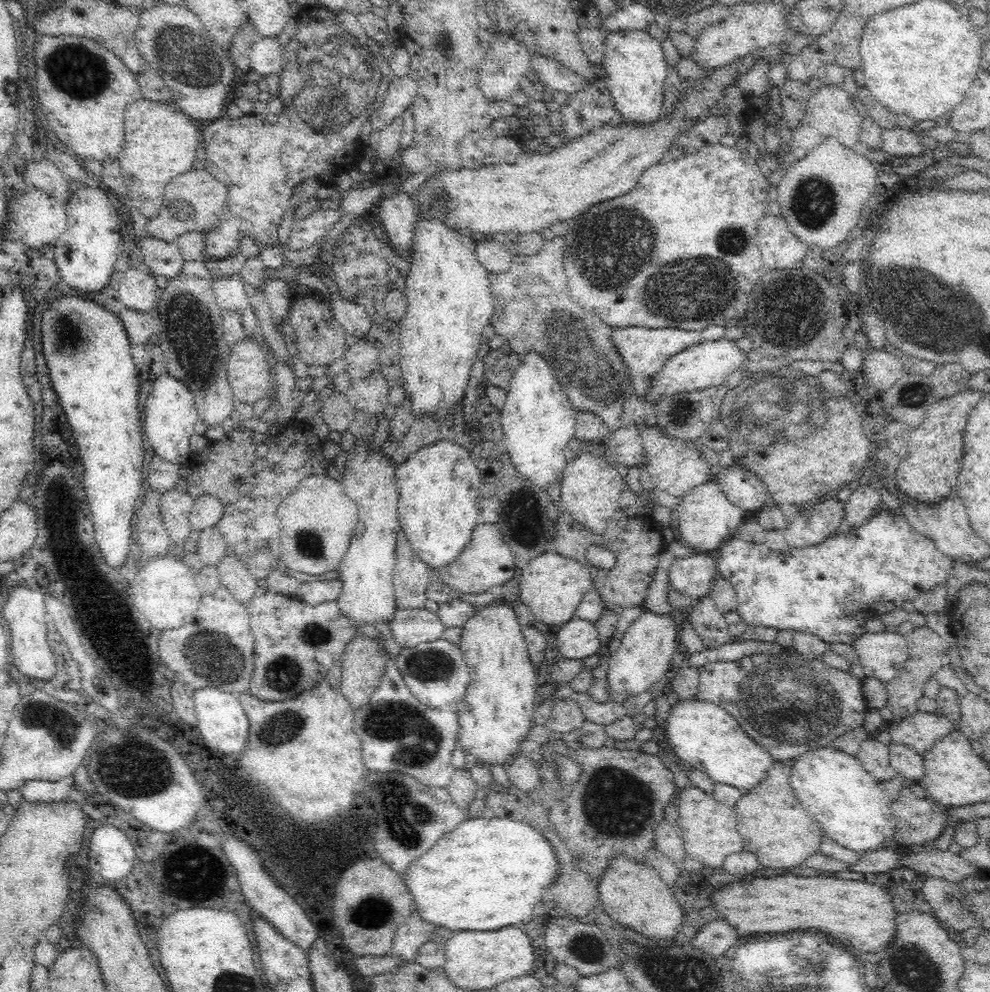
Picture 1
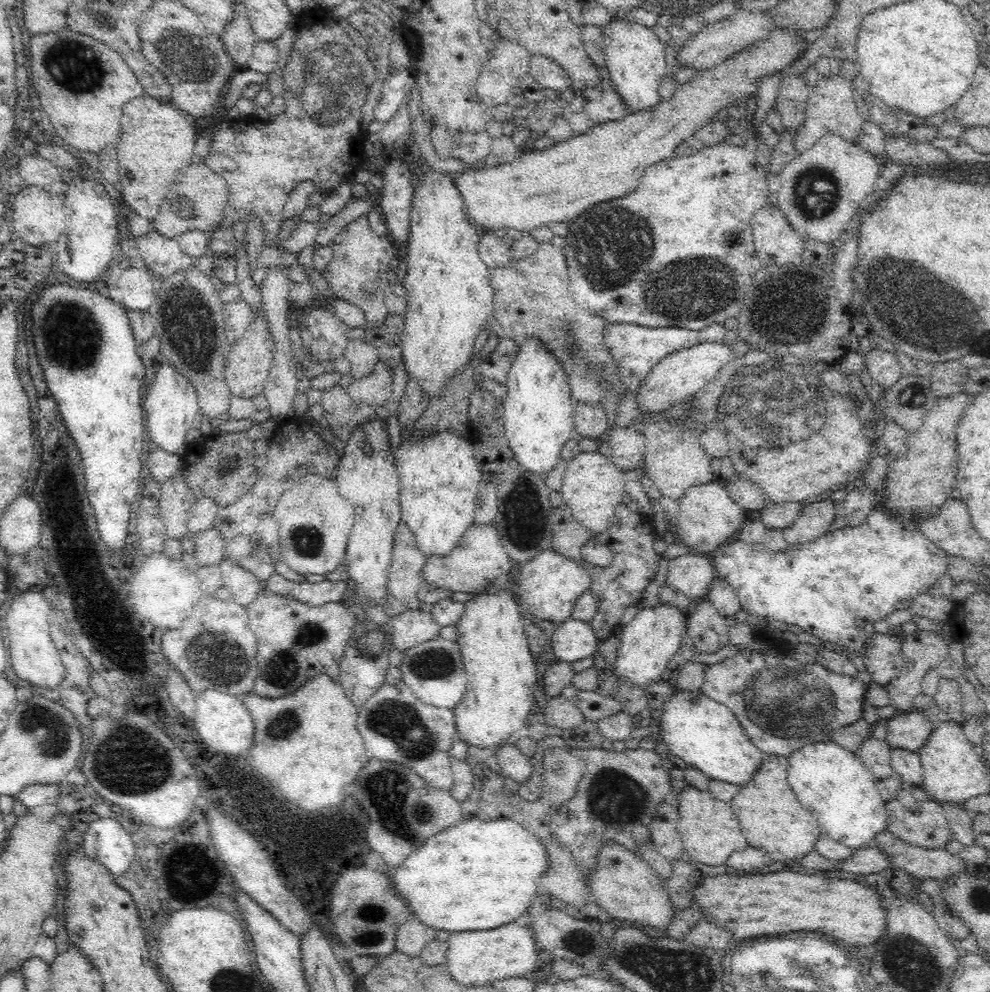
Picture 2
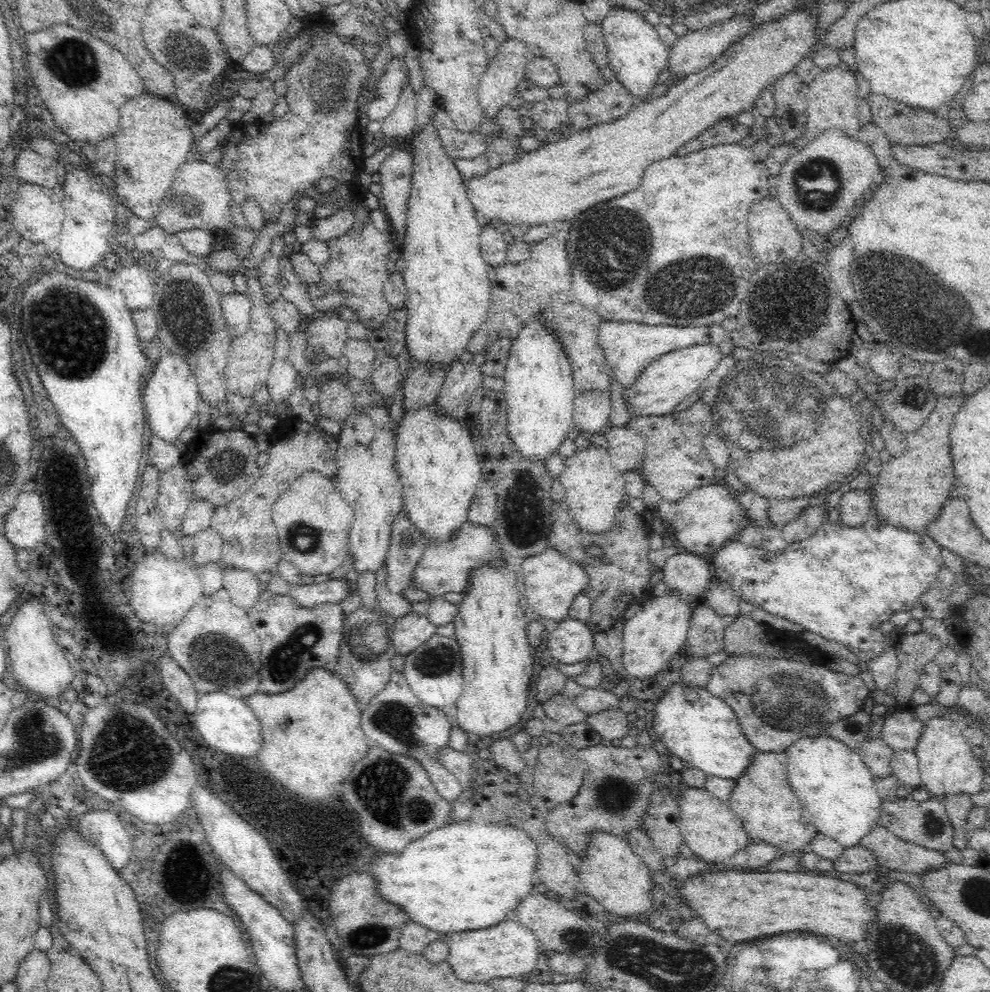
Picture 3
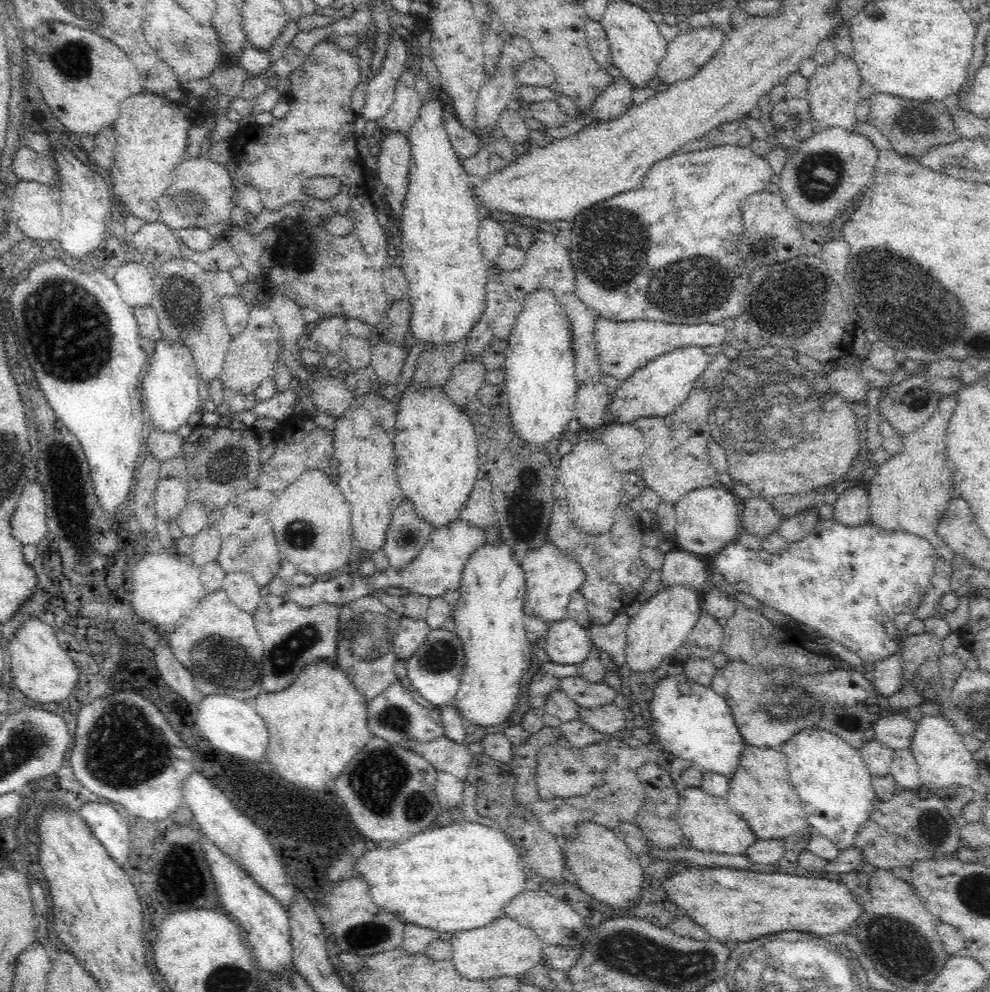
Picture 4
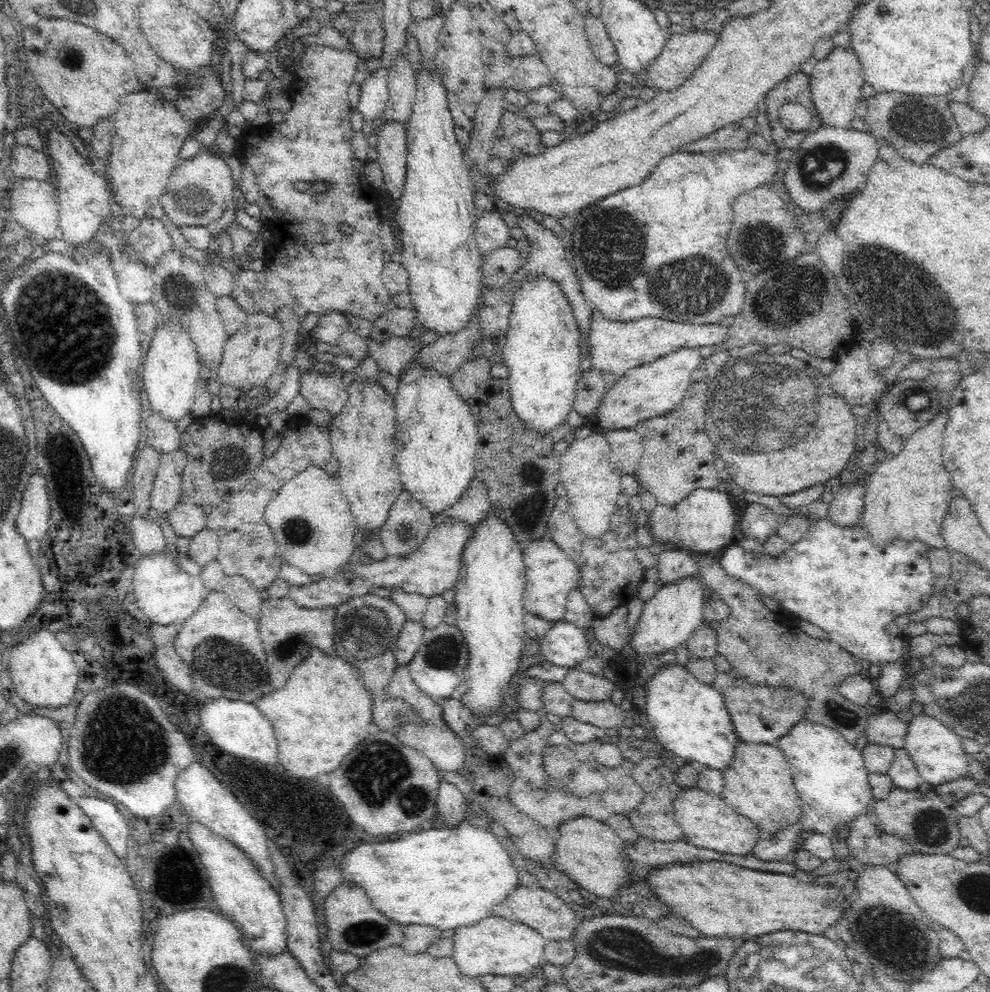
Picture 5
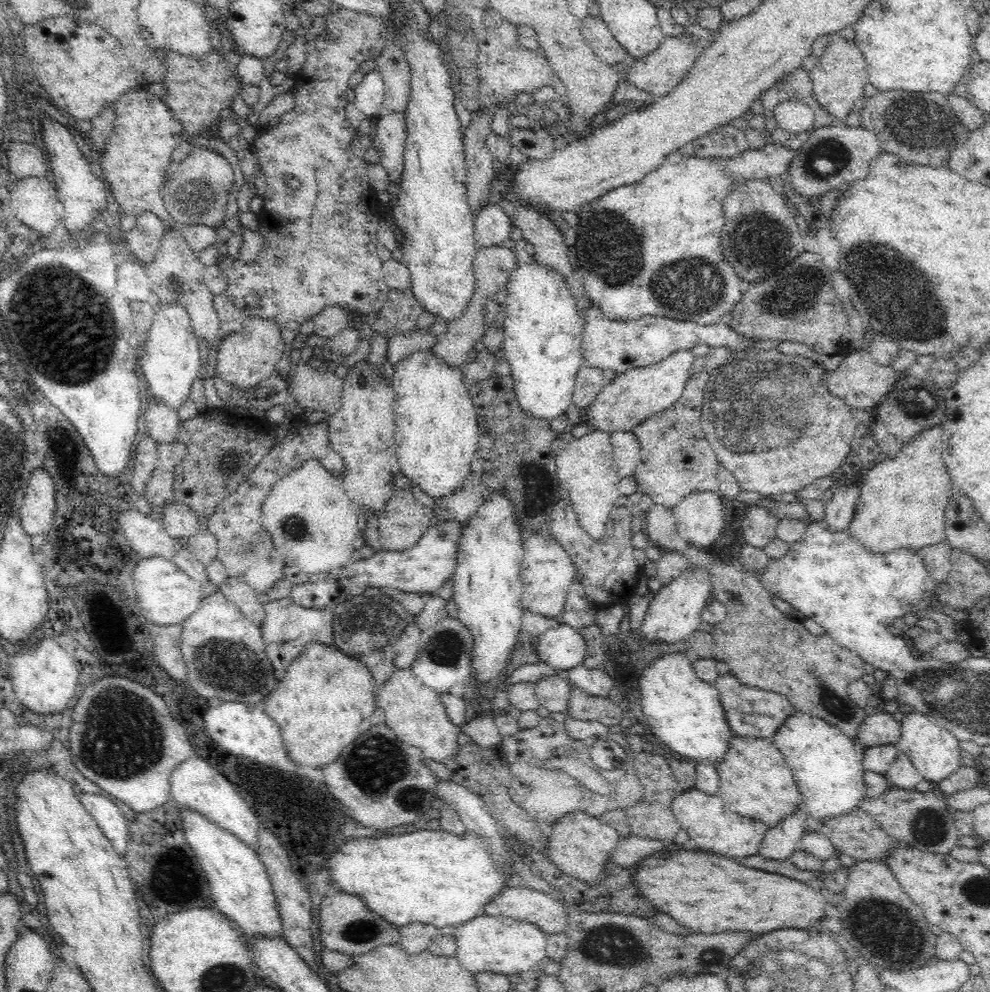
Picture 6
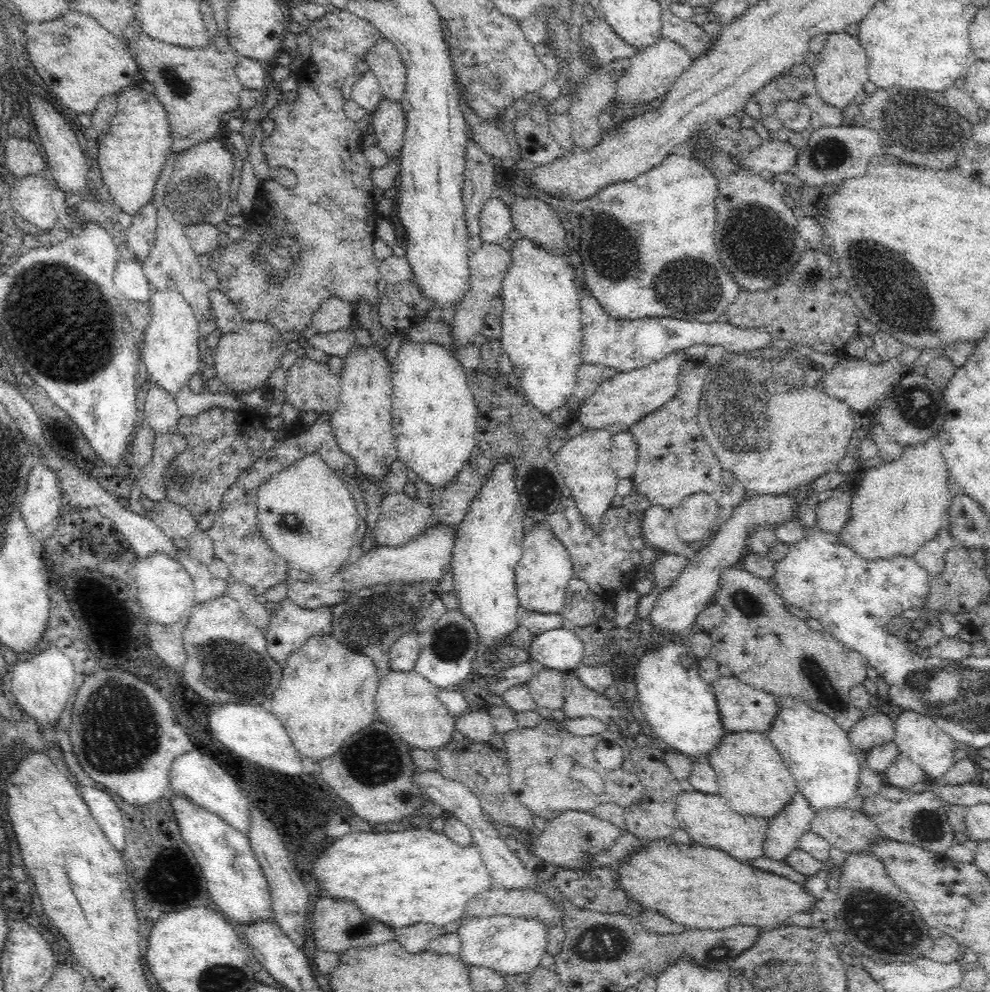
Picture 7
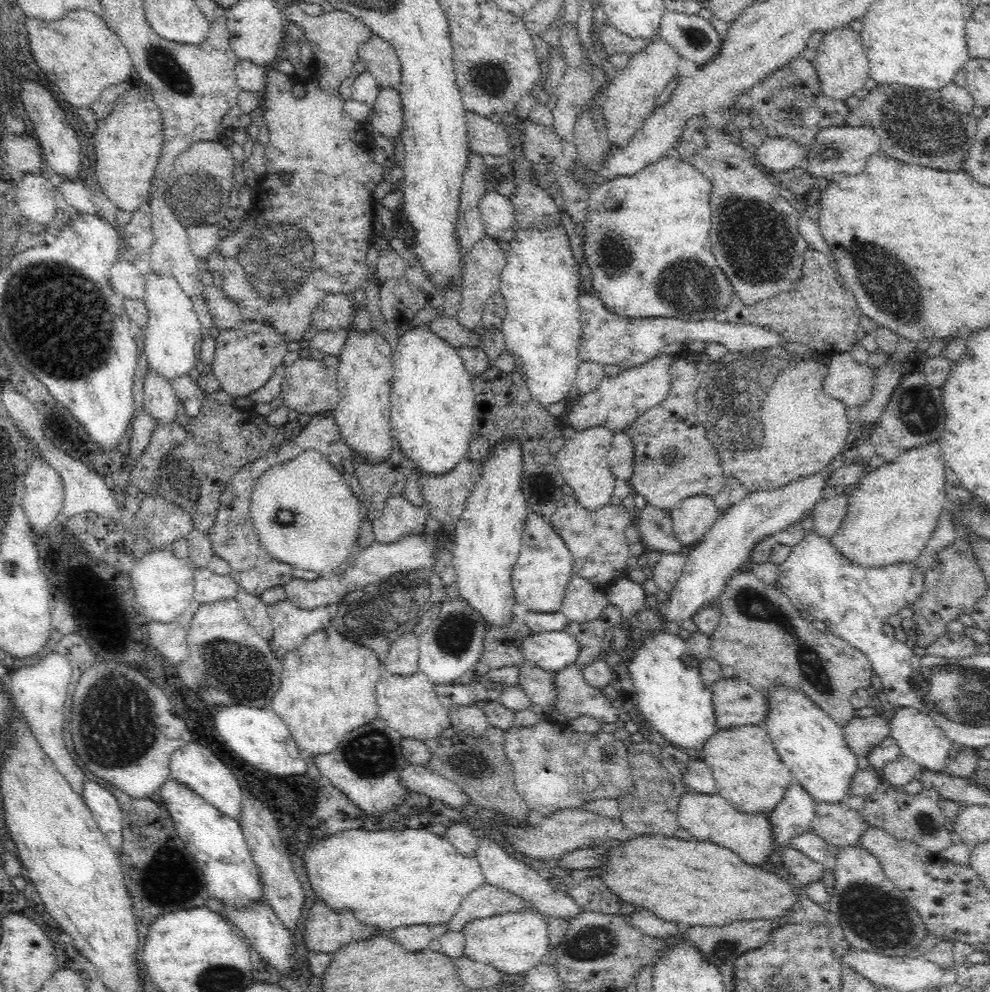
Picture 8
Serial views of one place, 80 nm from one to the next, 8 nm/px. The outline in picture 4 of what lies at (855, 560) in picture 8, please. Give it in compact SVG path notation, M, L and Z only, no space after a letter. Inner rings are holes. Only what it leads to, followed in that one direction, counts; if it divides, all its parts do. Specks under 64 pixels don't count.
M955 395L940 400L940 404L938 404L937 410L932 414L931 418L924 422L921 428L904 436L904 450L902 450L902 454L897 455L895 458L890 458L888 462L884 462L871 480L871 484L868 484L870 521L878 526L878 529L882 529L882 531L903 531L929 540L935 548L937 556L942 557L949 565L953 565L956 554L938 536L936 529L946 510L946 506L948 506L949 500L956 494L954 486L952 486L952 474L946 468L946 464L948 464L946 456L948 454L946 454L945 436L956 406L958 406L958 398Z

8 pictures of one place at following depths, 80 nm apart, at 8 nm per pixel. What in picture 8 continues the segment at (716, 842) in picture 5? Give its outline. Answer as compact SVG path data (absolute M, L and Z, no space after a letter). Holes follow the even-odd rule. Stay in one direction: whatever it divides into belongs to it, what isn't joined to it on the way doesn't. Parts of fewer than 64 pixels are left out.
M689 790L680 795L677 800L677 819L685 832L691 834L693 840L700 842L710 840L711 843L730 848L748 864L767 862L772 852L776 850L767 814L762 812L742 814L718 793L706 794Z

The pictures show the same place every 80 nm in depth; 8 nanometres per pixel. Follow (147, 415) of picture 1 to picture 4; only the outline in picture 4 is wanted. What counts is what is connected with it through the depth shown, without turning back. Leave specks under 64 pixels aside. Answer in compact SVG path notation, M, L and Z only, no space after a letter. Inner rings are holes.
M157 336L155 342L154 354L148 361L147 368L144 373L142 382L143 389L143 405L145 412L147 412L151 419L151 428L158 428L162 432L176 433L177 430L188 423L188 420L192 414L202 412L202 401L198 397L198 384L199 375L194 365L194 359L192 359L192 353L188 347L184 347L180 342L164 341L164 339Z

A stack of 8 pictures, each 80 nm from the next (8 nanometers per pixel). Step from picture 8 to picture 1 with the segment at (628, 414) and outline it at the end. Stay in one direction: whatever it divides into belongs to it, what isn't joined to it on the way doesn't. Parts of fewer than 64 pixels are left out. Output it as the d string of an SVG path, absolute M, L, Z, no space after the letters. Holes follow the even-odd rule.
M708 340L688 347L677 355L671 356L654 378L652 390L648 392L646 400L654 406L664 395L676 395L677 393L692 393L708 389L709 387L724 386L729 382L732 373L738 372L748 363L748 352L742 352L738 341L728 340Z

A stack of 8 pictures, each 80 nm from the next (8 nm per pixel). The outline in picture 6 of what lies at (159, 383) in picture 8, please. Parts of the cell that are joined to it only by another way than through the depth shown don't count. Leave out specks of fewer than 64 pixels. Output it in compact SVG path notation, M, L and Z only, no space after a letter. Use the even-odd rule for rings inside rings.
M151 398L148 412L143 418L146 418L148 436L155 444L174 444L177 441L181 424L179 415L162 401Z

